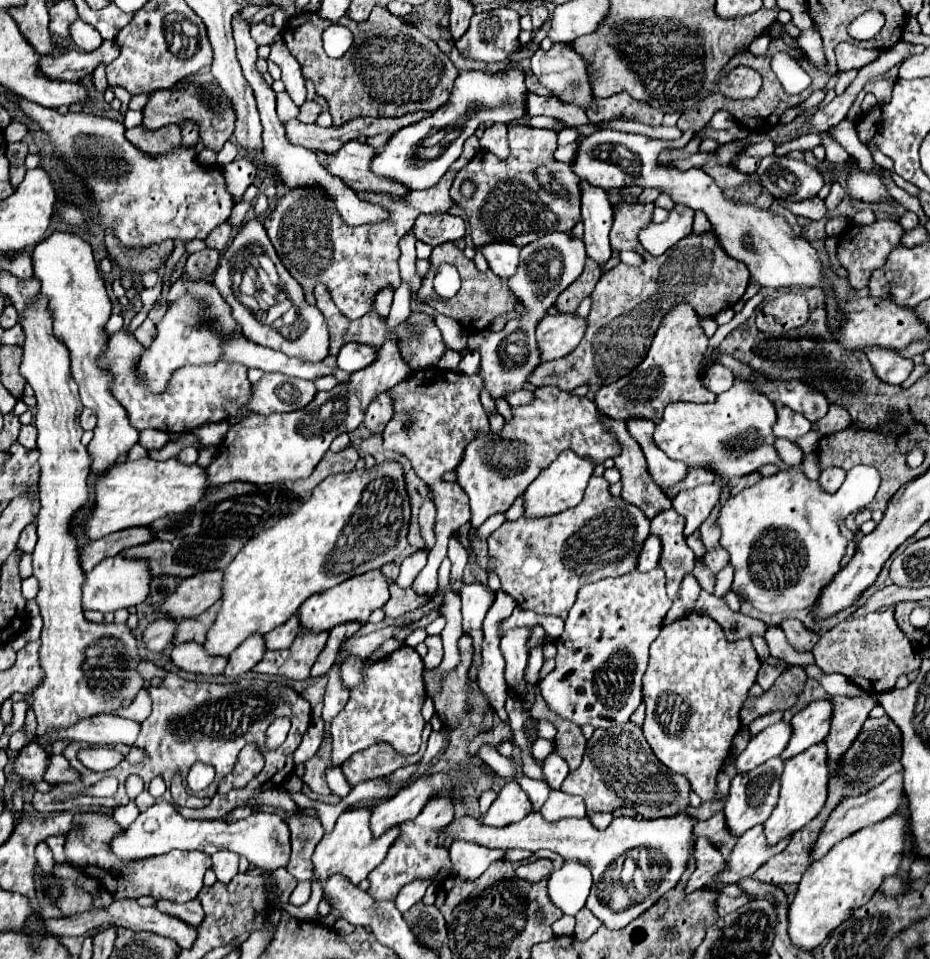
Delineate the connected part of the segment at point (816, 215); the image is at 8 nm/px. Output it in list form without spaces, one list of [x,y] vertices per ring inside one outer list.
[[[773,198],[773,204],[781,204],[793,214],[807,216],[809,220],[819,220],[827,214],[827,208],[821,198],[807,198],[807,202],[785,202],[785,198]]]

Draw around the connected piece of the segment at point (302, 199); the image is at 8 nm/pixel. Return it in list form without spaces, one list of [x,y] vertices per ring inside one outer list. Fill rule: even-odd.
[[[477,136],[467,138],[457,162],[445,172],[439,184],[435,184],[429,190],[409,192],[405,198],[397,198],[393,194],[361,192],[359,196],[363,200],[381,204],[391,212],[391,218],[381,224],[367,224],[359,228],[347,226],[345,222],[341,222],[339,214],[335,212],[333,202],[323,192],[313,188],[297,188],[291,190],[287,196],[281,196],[277,200],[275,210],[269,214],[269,218],[263,224],[281,262],[291,272],[291,276],[303,286],[305,300],[309,304],[315,304],[313,288],[317,282],[323,282],[331,292],[331,298],[335,306],[341,310],[341,314],[345,314],[349,320],[357,320],[369,312],[369,306],[381,288],[385,288],[387,284],[397,288],[401,284],[399,268],[397,268],[399,238],[407,230],[411,230],[415,218],[421,212],[437,214],[449,210],[449,206],[453,204],[449,196],[451,182],[457,170],[461,170],[477,154],[477,150],[479,150],[479,138]]]

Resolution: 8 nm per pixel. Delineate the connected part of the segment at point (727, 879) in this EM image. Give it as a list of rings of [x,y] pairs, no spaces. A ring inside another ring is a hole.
[[[761,824],[753,826],[739,838],[731,858],[727,858],[725,870],[721,872],[721,882],[735,884],[739,878],[751,876],[771,856],[785,850],[787,842],[789,838],[785,838],[785,842],[777,842],[777,846],[765,846],[765,834],[761,834]]]

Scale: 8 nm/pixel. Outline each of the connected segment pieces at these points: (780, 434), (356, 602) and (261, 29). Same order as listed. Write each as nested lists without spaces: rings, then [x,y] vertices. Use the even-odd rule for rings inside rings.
[[[787,406],[779,408],[777,416],[779,416],[779,420],[773,426],[773,434],[777,438],[797,440],[797,438],[801,438],[803,434],[807,434],[813,428],[813,424],[803,414],[797,414],[795,410],[789,410]]]
[[[373,570],[367,574],[361,574],[357,578],[349,578],[349,582],[337,584],[333,590],[325,590],[321,594],[313,594],[313,598],[307,598],[299,610],[301,626],[313,632],[331,630],[337,624],[359,620],[361,624],[367,622],[369,614],[377,608],[383,608],[383,604],[389,600],[389,580],[381,570]]]
[[[257,22],[257,24],[251,26],[251,36],[253,36],[253,40],[257,44],[271,44],[271,42],[275,42],[275,40],[281,38],[281,30],[273,30],[267,24]]]

